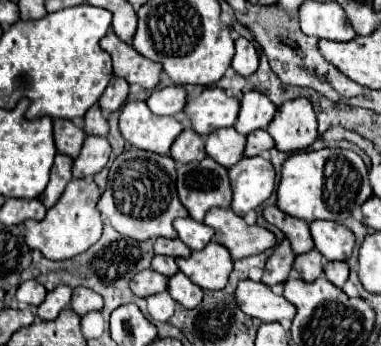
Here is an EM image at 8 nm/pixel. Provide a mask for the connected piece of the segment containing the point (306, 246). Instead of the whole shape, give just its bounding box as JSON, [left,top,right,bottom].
[262,207,314,255]

